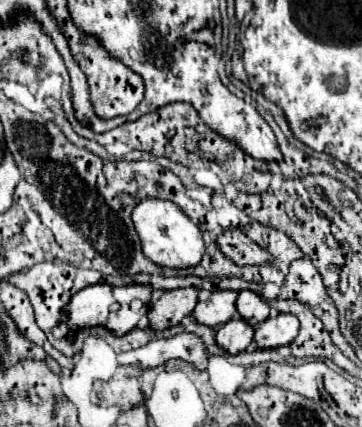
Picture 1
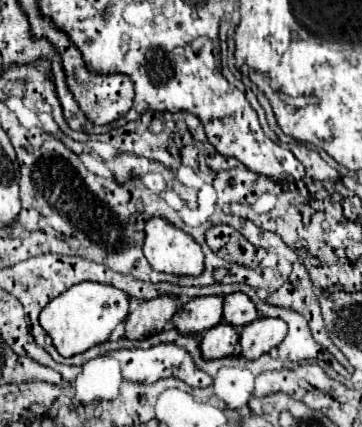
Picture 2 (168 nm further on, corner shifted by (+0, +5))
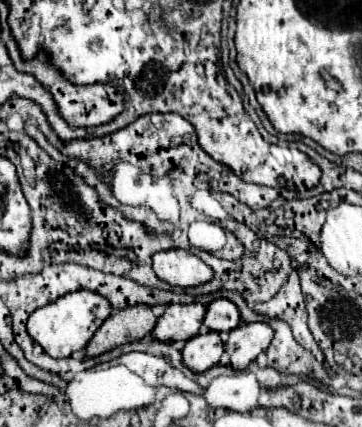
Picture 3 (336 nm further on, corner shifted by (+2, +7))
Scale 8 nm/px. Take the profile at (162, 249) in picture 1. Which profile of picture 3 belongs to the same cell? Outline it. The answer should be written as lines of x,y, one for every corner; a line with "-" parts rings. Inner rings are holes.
166,250
154,254
154,272
170,286
190,288
212,280
214,270
188,250

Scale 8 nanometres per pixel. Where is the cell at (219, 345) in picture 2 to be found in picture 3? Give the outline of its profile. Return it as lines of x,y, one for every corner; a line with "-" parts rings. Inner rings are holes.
204,332
190,338
182,348
182,362
194,374
206,372
218,364
220,356
224,354
224,342
220,340
218,332

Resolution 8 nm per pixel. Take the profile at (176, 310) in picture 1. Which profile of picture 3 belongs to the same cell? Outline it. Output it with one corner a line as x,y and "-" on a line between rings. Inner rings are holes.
140,304
118,310
112,316
108,316
104,324
98,328
98,332
90,338
90,342
86,344
84,358
94,358
126,342
144,338
146,334
152,332
154,326
156,326
156,316
152,314
150,306

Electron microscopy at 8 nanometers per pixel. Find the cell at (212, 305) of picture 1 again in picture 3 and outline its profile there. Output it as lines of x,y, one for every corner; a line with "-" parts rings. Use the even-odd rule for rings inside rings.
168,304
150,336
160,342
190,340
198,334
206,308
202,304

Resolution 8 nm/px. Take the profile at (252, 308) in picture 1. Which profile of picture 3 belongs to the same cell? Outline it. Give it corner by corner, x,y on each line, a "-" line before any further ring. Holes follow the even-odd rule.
214,300
212,304
206,306
206,316
204,316
204,326
212,332
230,332
240,326
240,314
238,308
230,300

